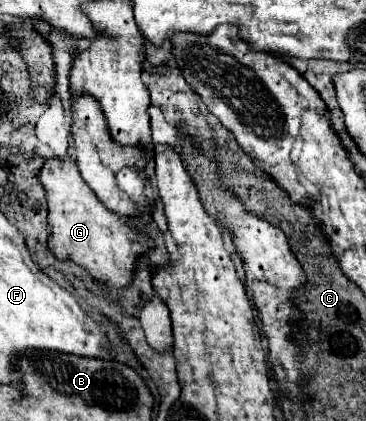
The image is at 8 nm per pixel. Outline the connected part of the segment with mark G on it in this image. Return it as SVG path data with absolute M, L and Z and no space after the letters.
M73 157L65 161L57 161L57 159L47 161L45 167L39 171L39 181L45 187L47 203L49 203L51 253L59 261L73 261L75 265L87 269L89 275L95 281L99 281L103 287L109 289L129 287L133 283L137 259L155 247L151 239L147 239L143 233L137 233L133 229L133 225L143 225L147 217L143 215L137 219L127 219L105 209L105 205L97 201L89 185L85 185Z

